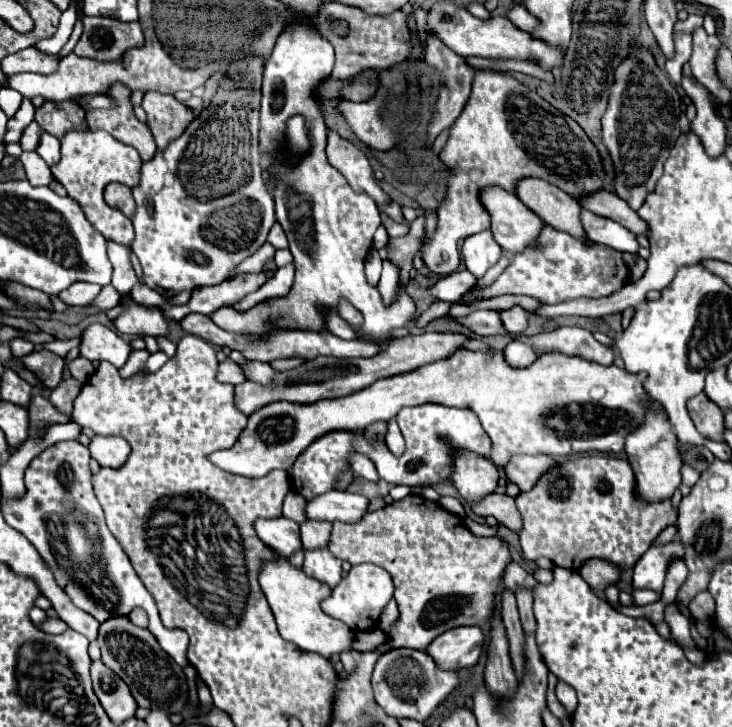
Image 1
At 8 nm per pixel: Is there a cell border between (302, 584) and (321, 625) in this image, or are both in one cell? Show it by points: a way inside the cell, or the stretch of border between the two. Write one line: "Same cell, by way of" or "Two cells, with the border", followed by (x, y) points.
Same cell, by way of (304, 606)

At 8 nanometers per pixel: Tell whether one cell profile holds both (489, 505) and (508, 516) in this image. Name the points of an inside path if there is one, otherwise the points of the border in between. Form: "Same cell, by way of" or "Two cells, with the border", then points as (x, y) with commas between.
Same cell, by way of (499, 512)

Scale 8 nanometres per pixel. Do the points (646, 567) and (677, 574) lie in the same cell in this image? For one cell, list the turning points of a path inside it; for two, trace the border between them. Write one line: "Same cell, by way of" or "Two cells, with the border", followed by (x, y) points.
Two cells, with the border (661, 593), (663, 590), (665, 590), (665, 581), (669, 566), (674, 561), (676, 561), (676, 559), (684, 561)

